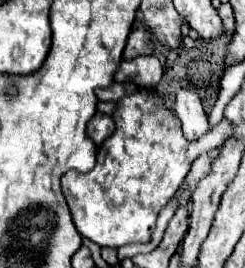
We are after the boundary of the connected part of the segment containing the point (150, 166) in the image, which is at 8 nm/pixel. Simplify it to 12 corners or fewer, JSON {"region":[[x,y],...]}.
{"region":[[138,90],[90,172],[62,192],[98,246],[150,242],[192,162],[228,136],[190,142]]}

